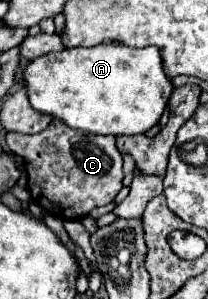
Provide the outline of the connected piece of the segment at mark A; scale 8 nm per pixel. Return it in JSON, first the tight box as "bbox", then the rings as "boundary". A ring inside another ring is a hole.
{"bbox":[24,44,172,134],"boundary":[[[98,44],[94,48],[64,48],[44,54],[24,68],[24,86],[34,110],[60,118],[70,128],[90,134],[142,134],[162,116],[172,94],[156,46],[128,48]]]}

